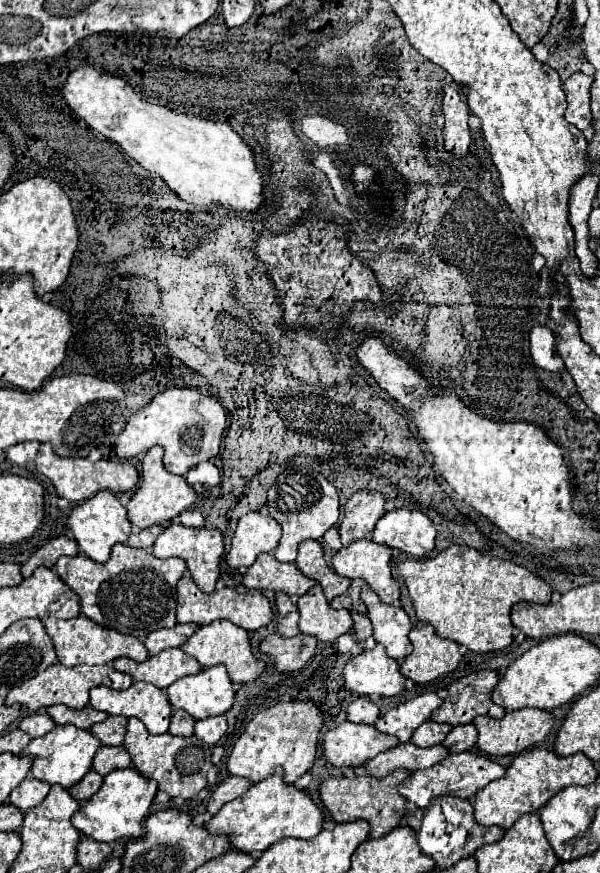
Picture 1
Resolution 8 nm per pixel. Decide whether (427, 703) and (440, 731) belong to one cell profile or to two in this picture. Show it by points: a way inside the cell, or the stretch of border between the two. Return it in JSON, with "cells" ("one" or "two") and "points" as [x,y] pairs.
{"cells":"two","points":[[410,741],[410,738],[414,735],[414,732],[422,724],[424,724],[424,722],[427,722],[431,719]]}

